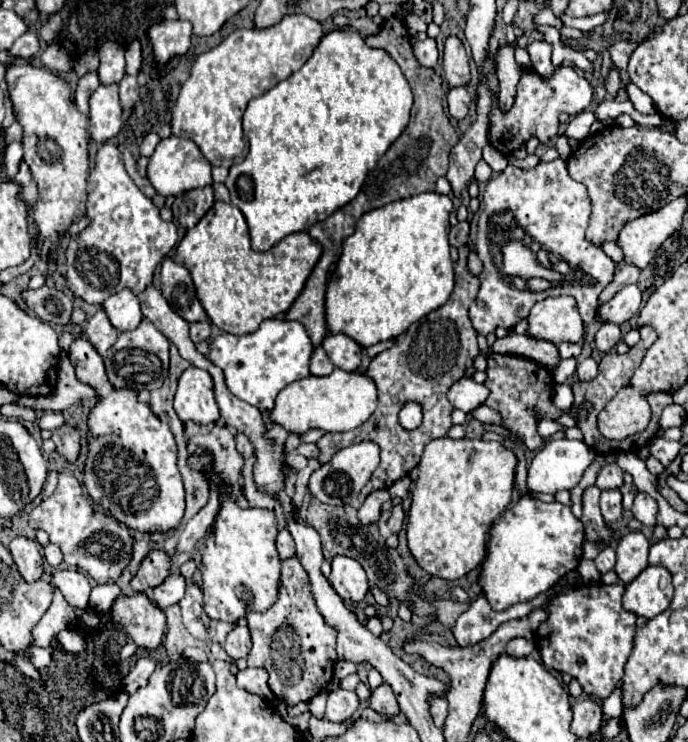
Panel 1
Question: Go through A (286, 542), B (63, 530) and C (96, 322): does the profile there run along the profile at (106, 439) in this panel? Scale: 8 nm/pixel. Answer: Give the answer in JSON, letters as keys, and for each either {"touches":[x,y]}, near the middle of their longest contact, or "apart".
{"A":"apart","B":{"touches":[104,510]},"C":{"touches":[93,346]}}

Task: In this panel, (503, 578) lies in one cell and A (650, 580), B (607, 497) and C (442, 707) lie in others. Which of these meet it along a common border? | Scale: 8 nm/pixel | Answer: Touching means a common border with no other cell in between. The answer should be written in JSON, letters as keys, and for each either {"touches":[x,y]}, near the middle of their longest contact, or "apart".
{"A":"apart","B":"apart","C":"apart"}

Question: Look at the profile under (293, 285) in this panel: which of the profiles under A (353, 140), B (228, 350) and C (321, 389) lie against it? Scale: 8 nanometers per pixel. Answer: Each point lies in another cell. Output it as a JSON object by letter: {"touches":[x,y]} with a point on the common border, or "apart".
{"A":{"touches":[249,233]},"B":{"touches":[247,333]},"C":"apart"}

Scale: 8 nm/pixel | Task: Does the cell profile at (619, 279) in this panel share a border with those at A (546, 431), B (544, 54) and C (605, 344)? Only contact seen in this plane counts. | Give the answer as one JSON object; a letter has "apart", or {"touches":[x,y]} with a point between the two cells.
{"A":"apart","B":"apart","C":"apart"}

